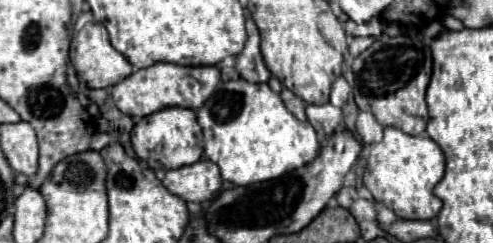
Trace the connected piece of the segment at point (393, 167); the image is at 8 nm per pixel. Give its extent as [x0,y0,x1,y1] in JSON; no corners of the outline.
[363,127,445,221]

